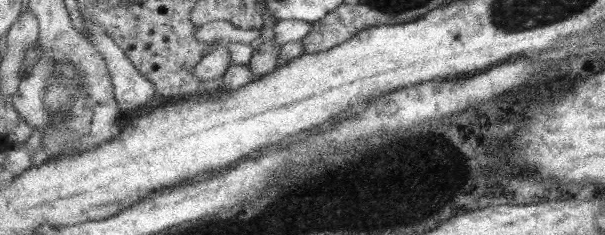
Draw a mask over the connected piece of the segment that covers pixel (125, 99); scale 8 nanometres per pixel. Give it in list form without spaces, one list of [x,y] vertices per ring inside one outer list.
[[[86,21],[86,23],[91,32],[90,43],[106,61],[124,119],[129,118],[133,111],[139,113],[139,109],[143,107],[147,109],[147,105],[155,97],[155,84],[142,75],[123,49],[106,34],[103,26],[93,21]]]

